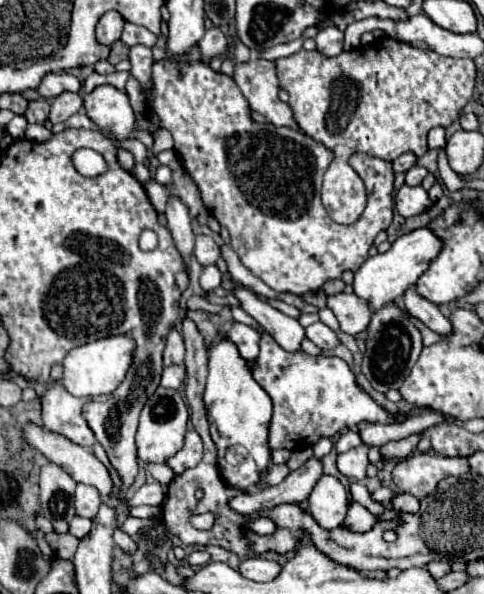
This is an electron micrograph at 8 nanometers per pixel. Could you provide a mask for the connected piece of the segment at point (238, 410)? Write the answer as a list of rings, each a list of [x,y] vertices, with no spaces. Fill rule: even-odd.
[[[219,340],[209,354],[209,376],[203,392],[203,404],[211,426],[211,438],[217,446],[217,462],[221,476],[231,488],[247,490],[257,484],[261,472],[271,466],[271,450],[267,446],[273,404],[265,390],[253,380],[249,364],[239,356],[237,346]]]

